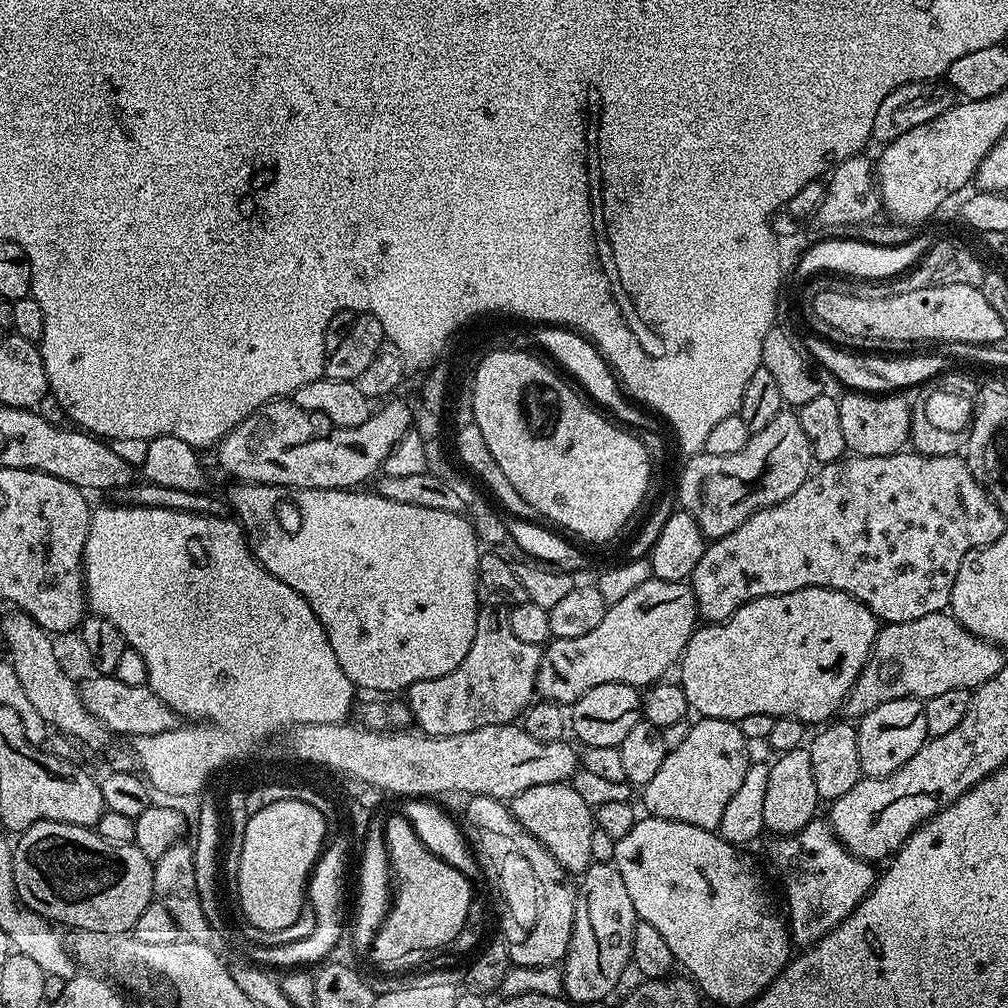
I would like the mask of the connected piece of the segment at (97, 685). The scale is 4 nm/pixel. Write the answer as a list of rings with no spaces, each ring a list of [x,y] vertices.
[[[92,674],[89,680],[81,679],[78,687],[84,708],[90,710],[90,714],[94,714],[94,718],[98,718],[109,733],[121,732],[124,736],[135,738],[162,734],[177,727],[177,713],[147,686],[126,686],[126,682],[118,682],[114,674]]]

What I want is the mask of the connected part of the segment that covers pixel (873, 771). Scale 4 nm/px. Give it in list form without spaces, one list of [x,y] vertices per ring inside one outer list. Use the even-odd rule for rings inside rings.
[[[898,698],[894,702],[882,702],[878,710],[870,710],[870,714],[866,714],[859,720],[856,724],[856,733],[861,773],[868,778],[894,774],[894,770],[910,762],[910,758],[918,754],[924,741],[929,739],[924,701]]]

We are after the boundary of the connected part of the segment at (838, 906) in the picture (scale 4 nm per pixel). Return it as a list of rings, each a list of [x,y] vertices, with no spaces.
[[[820,818],[810,821],[797,832],[788,836],[777,835],[773,840],[776,841],[769,846],[768,856],[784,887],[784,900],[788,903],[786,921],[791,932],[791,943],[796,946],[811,946],[830,934],[830,930],[837,928],[864,901],[868,891],[876,885],[877,869],[872,869],[875,867],[869,861],[860,860],[848,851],[832,833],[832,827]]]

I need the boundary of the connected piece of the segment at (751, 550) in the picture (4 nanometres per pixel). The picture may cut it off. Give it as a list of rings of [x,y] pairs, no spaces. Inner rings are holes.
[[[915,450],[895,452],[893,456],[853,456],[836,460],[832,464],[817,467],[782,502],[769,508],[759,508],[738,530],[726,534],[720,540],[711,541],[705,547],[702,558],[698,558],[698,566],[694,566],[690,577],[690,587],[696,599],[696,611],[705,621],[719,622],[728,620],[747,600],[757,600],[763,596],[777,596],[803,588],[833,588],[845,592],[860,600],[876,616],[877,621],[884,624],[901,624],[914,622],[914,618],[926,618],[926,614],[943,612],[952,603],[954,578],[958,578],[958,566],[962,566],[962,558],[966,554],[985,548],[1006,531],[1006,518],[998,510],[998,506],[988,497],[988,490],[970,474],[967,463],[959,455],[954,456],[923,456]]]

